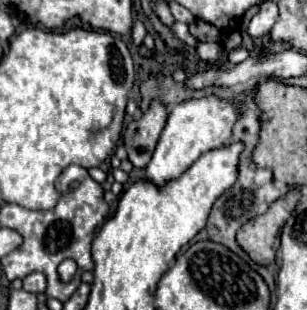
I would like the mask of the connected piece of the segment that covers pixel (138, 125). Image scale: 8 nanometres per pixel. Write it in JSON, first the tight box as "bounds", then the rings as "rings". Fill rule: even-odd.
{"bounds":[124,101,166,169],"rings":[[[154,101],[140,119],[132,121],[126,127],[124,147],[128,151],[128,159],[132,161],[134,167],[144,169],[150,163],[158,137],[164,129],[164,123],[166,123],[166,109],[162,103]]]}

